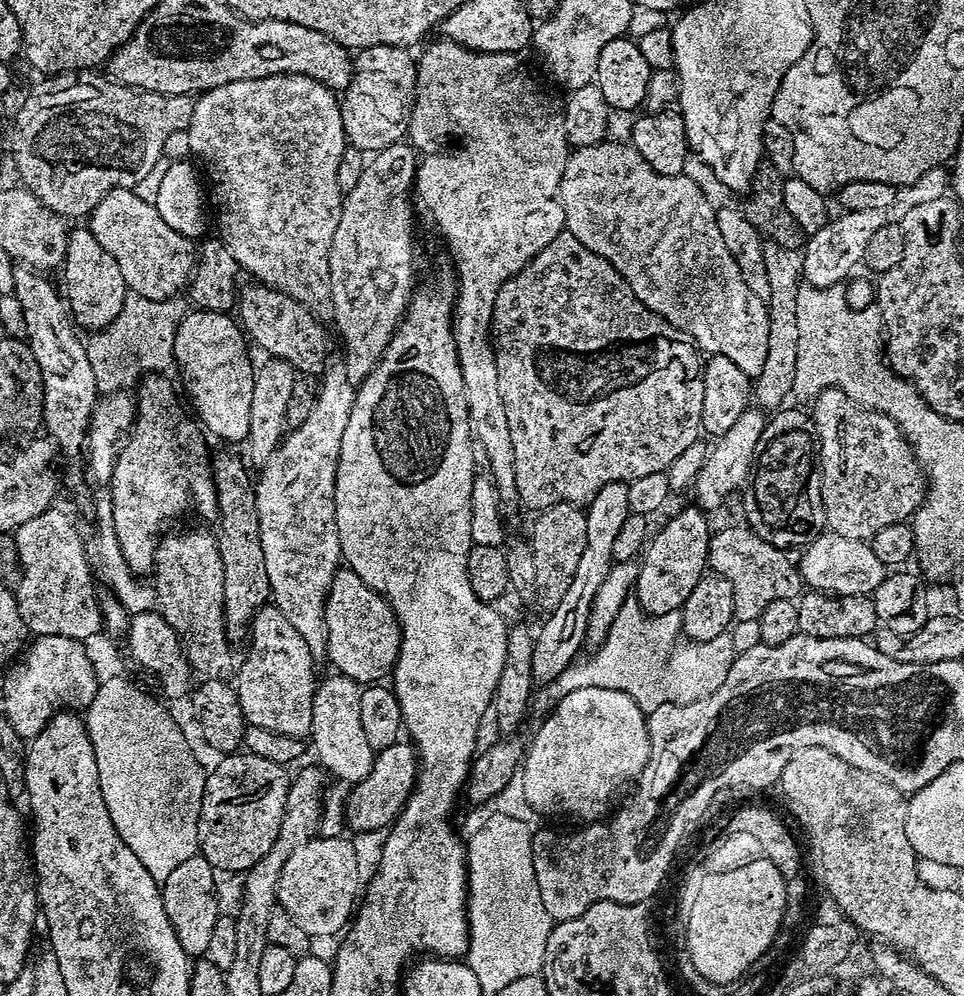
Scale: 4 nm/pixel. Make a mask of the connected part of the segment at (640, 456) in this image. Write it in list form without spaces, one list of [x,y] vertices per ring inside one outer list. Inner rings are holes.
[[[560,230],[560,233],[558,233],[558,234],[557,234],[557,236],[556,236],[556,237],[554,237],[554,238],[553,238],[553,240],[548,240],[548,241],[546,241],[546,242],[545,242],[545,244],[544,244],[544,245],[542,245],[542,246],[541,246],[541,248],[540,248],[540,249],[538,249],[538,250],[537,250],[537,252],[536,252],[536,257],[534,257],[534,258],[533,258],[533,260],[532,260],[532,261],[530,261],[530,262],[529,262],[529,264],[528,264],[528,265],[526,265],[526,266],[525,266],[525,268],[524,268],[524,269],[522,269],[522,270],[521,270],[521,272],[516,272],[516,273],[514,273],[514,274],[513,274],[513,276],[512,276],[512,277],[510,277],[510,278],[509,278],[509,280],[508,280],[508,281],[506,281],[506,282],[505,282],[505,284],[504,284],[504,285],[502,285],[502,286],[501,286],[501,288],[500,288],[500,289],[498,289],[498,290],[497,290],[497,292],[496,292],[496,297],[494,297],[494,298],[493,298],[493,300],[492,300],[492,297],[491,297],[491,300],[490,300],[490,312],[491,312],[491,308],[492,308],[492,332],[491,332],[491,328],[490,328],[490,343],[491,343],[491,346],[492,346],[492,353],[493,353],[493,355],[495,355],[495,356],[496,356],[496,381],[497,381],[497,382],[498,382],[498,394],[499,394],[499,395],[500,395],[500,397],[501,397],[501,398],[502,398],[502,406],[503,406],[503,407],[504,407],[504,410],[505,410],[505,412],[506,412],[506,426],[507,426],[507,427],[508,427],[508,430],[509,430],[509,448],[510,448],[510,450],[511,450],[511,451],[512,451],[512,466],[513,466],[513,482],[514,482],[514,486],[515,486],[515,487],[516,487],[516,495],[517,495],[517,497],[518,497],[518,500],[519,500],[519,503],[520,503],[520,504],[521,504],[521,505],[522,505],[522,504],[523,504],[523,503],[524,503],[524,506],[539,506],[539,505],[542,505],[542,504],[553,504],[553,503],[554,503],[554,501],[555,501],[555,500],[567,500],[567,501],[569,501],[569,502],[584,502],[584,501],[587,501],[587,500],[588,500],[588,499],[589,499],[589,498],[591,498],[591,496],[592,496],[592,495],[594,495],[594,493],[595,493],[595,492],[596,492],[596,491],[597,491],[597,489],[599,489],[599,488],[601,488],[601,486],[602,486],[602,485],[604,485],[604,484],[607,484],[607,483],[608,483],[608,481],[609,481],[609,480],[611,480],[611,479],[619,479],[619,478],[620,478],[620,477],[623,477],[623,475],[622,475],[622,474],[623,474],[623,472],[628,472],[628,473],[627,473],[627,474],[632,474],[632,473],[635,473],[635,472],[636,472],[636,471],[637,471],[637,470],[640,470],[640,469],[643,469],[643,468],[644,468],[644,467],[645,467],[645,466],[648,466],[648,465],[644,465],[644,466],[643,466],[643,464],[648,464],[648,463],[650,463],[650,462],[651,462],[651,460],[656,460],[656,459],[658,459],[658,458],[659,458],[659,456],[664,456],[664,455],[666,455],[666,454],[667,454],[667,452],[668,452],[668,451],[670,451],[670,450],[671,450],[671,448],[672,448],[672,447],[674,447],[674,446],[675,446],[675,444],[676,444],[676,443],[678,443],[678,442],[679,442],[679,440],[680,440],[680,439],[682,439],[682,438],[683,438],[683,436],[684,436],[684,423],[686,423],[686,422],[687,422],[687,420],[688,420],[688,411],[690,411],[690,410],[691,410],[691,408],[692,408],[692,411],[693,411],[693,408],[694,408],[694,385],[695,385],[695,384],[696,384],[696,383],[697,383],[697,380],[698,380],[698,373],[699,373],[699,371],[700,371],[700,369],[701,369],[701,367],[702,367],[702,360],[701,360],[701,357],[699,357],[699,358],[698,358],[698,357],[696,357],[696,355],[698,355],[698,349],[697,349],[697,347],[696,347],[696,345],[695,345],[695,343],[693,343],[693,341],[692,341],[692,340],[691,340],[691,339],[690,339],[690,337],[689,337],[689,336],[687,336],[687,335],[686,335],[686,334],[685,334],[685,333],[684,333],[684,332],[683,332],[683,331],[682,331],[682,329],[681,329],[681,328],[679,328],[679,327],[678,327],[678,326],[674,326],[674,325],[673,325],[673,324],[671,324],[671,323],[670,323],[670,322],[666,322],[666,318],[662,318],[662,317],[661,317],[661,316],[660,316],[660,315],[659,315],[659,314],[657,314],[657,312],[655,312],[655,311],[654,311],[654,310],[650,310],[650,309],[649,309],[649,308],[647,308],[647,307],[646,307],[646,305],[645,305],[645,304],[644,304],[644,303],[642,303],[642,301],[640,301],[640,299],[638,299],[638,298],[637,298],[637,296],[636,296],[636,295],[635,295],[635,294],[634,294],[634,293],[632,293],[632,291],[631,291],[631,290],[630,290],[630,286],[629,286],[629,285],[628,285],[628,283],[626,283],[626,281],[625,281],[625,280],[624,280],[624,279],[623,279],[623,278],[622,278],[622,274],[618,274],[618,270],[614,270],[614,266],[613,266],[613,265],[612,265],[612,264],[611,264],[611,263],[610,263],[610,262],[606,262],[606,258],[602,258],[602,257],[601,257],[601,256],[599,256],[599,255],[598,255],[598,254],[594,254],[594,250],[590,250],[590,249],[589,249],[589,248],[587,248],[587,247],[586,247],[586,246],[582,246],[582,242],[578,242],[578,238],[574,238],[574,234],[573,234],[573,233],[572,233],[572,232],[570,232],[570,231],[567,231],[567,230]]]

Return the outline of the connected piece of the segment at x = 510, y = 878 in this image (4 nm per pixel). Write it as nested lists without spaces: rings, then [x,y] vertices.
[[[476,806],[471,810],[468,821],[465,822],[464,828],[468,831],[468,840],[466,836],[466,859],[468,862],[468,951],[466,953],[466,963],[472,967],[477,974],[484,972],[508,972],[508,980],[517,980],[519,976],[536,974],[541,971],[548,933],[552,930],[554,923],[553,917],[548,915],[546,906],[542,906],[542,898],[538,890],[538,882],[534,878],[534,862],[532,861],[532,837],[533,833],[528,832],[528,828],[516,816],[511,816],[508,812],[499,812],[492,806]]]

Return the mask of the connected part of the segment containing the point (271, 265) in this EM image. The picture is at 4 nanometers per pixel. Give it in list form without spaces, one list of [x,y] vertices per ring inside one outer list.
[[[289,70],[289,72],[276,72],[273,76],[260,76],[264,74],[253,74],[244,77],[242,80],[235,80],[234,82],[226,82],[217,88],[207,89],[195,97],[192,105],[192,113],[190,114],[190,122],[186,129],[188,137],[190,138],[190,153],[198,161],[199,167],[202,169],[203,175],[206,177],[206,188],[210,193],[210,200],[216,203],[216,224],[220,227],[218,232],[219,239],[223,240],[224,244],[228,247],[230,254],[233,255],[237,265],[241,269],[246,268],[257,281],[268,285],[270,288],[275,288],[278,292],[284,292],[290,298],[294,298],[299,304],[304,305],[309,310],[316,310],[319,304],[327,305],[329,303],[328,295],[330,294],[330,282],[328,281],[328,251],[330,250],[330,242],[334,238],[334,230],[340,221],[340,202],[342,199],[342,188],[340,192],[340,176],[336,171],[340,168],[340,159],[344,156],[344,148],[346,149],[346,141],[344,137],[344,130],[342,126],[342,118],[340,117],[340,105],[337,97],[332,97],[333,89],[329,85],[323,84],[320,80],[315,80],[309,76],[305,76],[302,72]]]

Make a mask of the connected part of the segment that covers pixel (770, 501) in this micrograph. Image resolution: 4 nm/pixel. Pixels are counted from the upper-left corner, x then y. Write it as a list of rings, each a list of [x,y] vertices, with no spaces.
[[[784,408],[781,412],[773,411],[764,421],[764,429],[756,439],[754,459],[747,469],[748,481],[744,484],[744,516],[747,527],[770,540],[777,546],[787,545],[787,540],[796,536],[796,531],[814,516],[814,504],[808,501],[810,496],[810,477],[814,472],[814,429],[811,415],[807,411],[799,412],[796,408]]]

